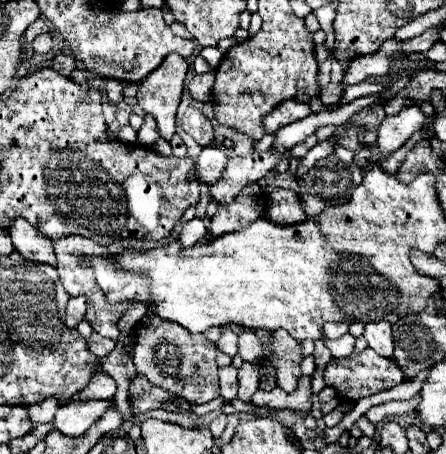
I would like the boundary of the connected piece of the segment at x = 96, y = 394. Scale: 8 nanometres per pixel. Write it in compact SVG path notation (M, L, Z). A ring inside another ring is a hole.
M98 370L88 382L88 386L80 392L80 400L110 400L114 394L116 382L108 374Z

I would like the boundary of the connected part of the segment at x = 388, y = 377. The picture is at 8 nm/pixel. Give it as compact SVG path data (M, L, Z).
M366 348L362 352L352 352L350 356L344 356L344 358L332 358L324 368L324 378L326 378L326 384L334 386L342 398L356 402L364 396L394 388L404 380L404 374L396 360L378 356L372 348Z

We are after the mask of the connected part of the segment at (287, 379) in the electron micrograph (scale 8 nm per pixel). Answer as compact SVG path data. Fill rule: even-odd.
M254 328L254 334L262 342L264 360L270 362L270 368L276 374L276 386L280 386L284 392L292 394L302 376L300 362L304 356L302 356L300 342L294 340L284 330L272 332L266 328Z

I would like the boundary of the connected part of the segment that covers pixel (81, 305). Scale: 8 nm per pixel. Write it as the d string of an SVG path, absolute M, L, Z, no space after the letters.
M84 296L70 298L68 306L66 306L66 326L68 328L76 328L78 322L84 320L84 314L86 314L86 300L84 300Z

